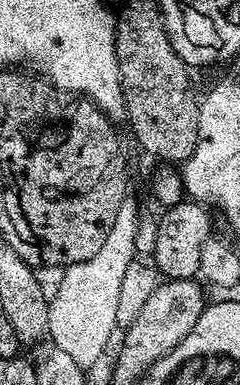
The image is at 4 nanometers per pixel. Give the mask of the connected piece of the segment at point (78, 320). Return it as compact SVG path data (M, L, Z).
M128 199L121 203L121 211L117 211L117 219L113 219L113 227L109 227L109 235L105 235L105 243L101 243L101 251L97 251L93 259L64 268L61 285L50 300L50 344L61 347L61 351L73 358L73 363L84 367L108 352L111 332L116 331L118 326L117 303L120 302L121 281L131 261L136 260L134 235L141 209L133 201Z

